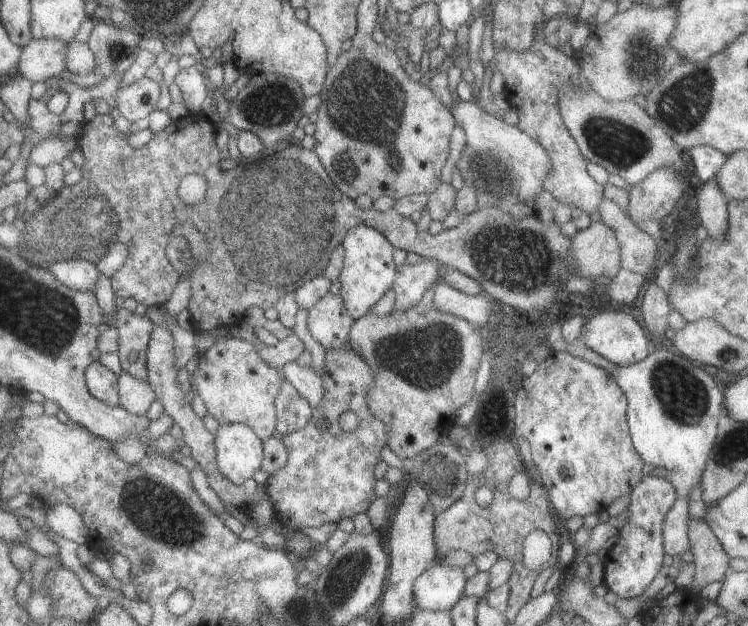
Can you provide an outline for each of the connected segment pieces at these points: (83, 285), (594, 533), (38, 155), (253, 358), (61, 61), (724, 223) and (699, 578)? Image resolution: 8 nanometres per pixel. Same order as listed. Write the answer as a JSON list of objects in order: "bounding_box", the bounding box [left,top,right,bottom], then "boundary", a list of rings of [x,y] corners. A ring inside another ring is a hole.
[{"bounding_box":[49,259,101,291],"boundary":[[[69,259],[54,261],[49,269],[69,287],[82,289],[84,291],[93,290],[101,275],[97,263],[90,259]]]},{"bounding_box":[574,477,677,599],"boundary":[[[644,477],[632,490],[631,502],[624,514],[609,517],[606,522],[600,521],[592,530],[586,544],[576,548],[574,562],[579,562],[587,554],[597,554],[599,548],[604,548],[606,540],[618,535],[618,540],[608,550],[609,563],[604,567],[604,584],[619,599],[630,599],[640,596],[656,574],[664,560],[663,522],[666,513],[672,508],[677,496],[672,483],[664,477]]]},{"bounding_box":[30,134,79,168],"boundary":[[[62,134],[44,139],[32,151],[30,159],[46,168],[56,163],[62,164],[66,158],[71,158],[74,150],[79,148],[79,140],[74,137],[63,137]]]},{"bounding_box":[194,335,287,440],"boundary":[[[232,335],[220,338],[201,357],[201,363],[194,374],[197,380],[195,392],[204,400],[208,412],[216,418],[221,425],[230,423],[244,423],[254,427],[263,440],[268,440],[276,434],[279,423],[279,412],[277,409],[277,398],[281,396],[281,390],[285,386],[287,374],[283,369],[275,369],[262,358],[261,351],[252,342],[240,339]]]},{"bounding_box":[22,39,69,83],"boundary":[[[34,39],[24,47],[22,75],[35,83],[60,76],[67,70],[67,48],[69,44],[60,39]]]},{"bounding_box":[696,179,729,239],"boundary":[[[714,179],[706,182],[696,194],[696,224],[704,227],[712,239],[722,239],[729,222],[727,197]]]},{"bounding_box":[686,519,732,597],"boundary":[[[691,519],[689,543],[689,549],[694,555],[696,572],[692,585],[686,589],[699,597],[702,588],[710,583],[724,580],[732,572],[729,565],[730,558],[703,519]]]}]

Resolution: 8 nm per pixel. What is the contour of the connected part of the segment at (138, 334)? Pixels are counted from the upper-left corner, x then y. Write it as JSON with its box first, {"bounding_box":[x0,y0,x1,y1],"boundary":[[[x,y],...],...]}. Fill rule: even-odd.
{"bounding_box":[116,306,156,380],"boundary":[[[125,306],[118,308],[116,326],[120,331],[120,350],[123,372],[149,380],[149,346],[156,330],[147,315],[139,316]]]}

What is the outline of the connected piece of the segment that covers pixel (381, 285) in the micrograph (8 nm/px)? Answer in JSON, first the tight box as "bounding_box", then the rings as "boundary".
{"bounding_box":[341,225,398,320],"boundary":[[[368,225],[357,226],[343,242],[347,250],[345,269],[341,274],[341,295],[356,320],[365,317],[389,293],[397,282],[398,267],[394,262],[394,243],[381,231]]]}

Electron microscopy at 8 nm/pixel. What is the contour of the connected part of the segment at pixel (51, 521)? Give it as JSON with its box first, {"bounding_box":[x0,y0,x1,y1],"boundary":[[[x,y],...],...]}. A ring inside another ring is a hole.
{"bounding_box":[46,503,93,546],"boundary":[[[60,503],[47,509],[46,513],[47,526],[66,540],[79,546],[93,539],[91,528],[77,508]]]}

